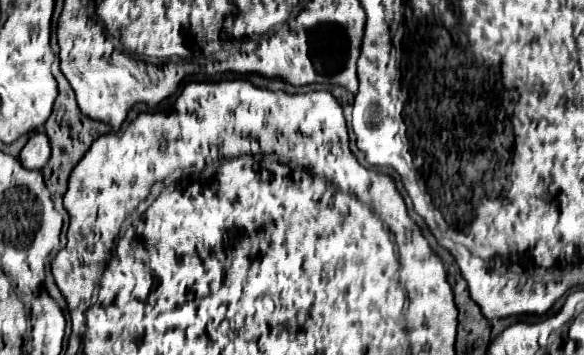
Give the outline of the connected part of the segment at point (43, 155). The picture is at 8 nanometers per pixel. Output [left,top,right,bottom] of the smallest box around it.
[20,133,50,169]

